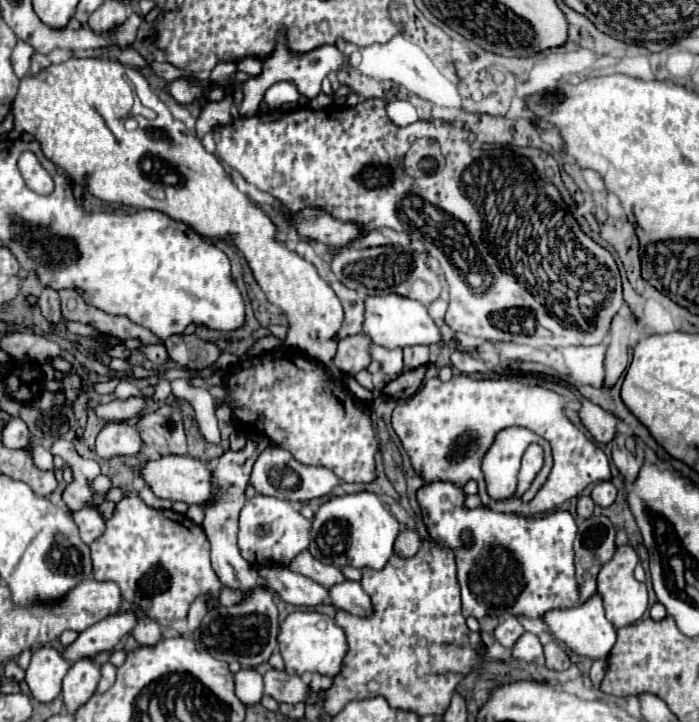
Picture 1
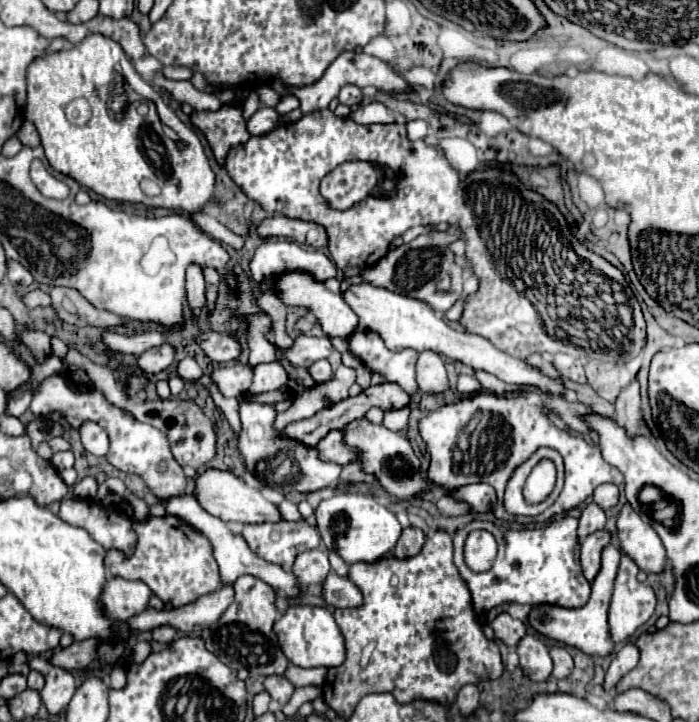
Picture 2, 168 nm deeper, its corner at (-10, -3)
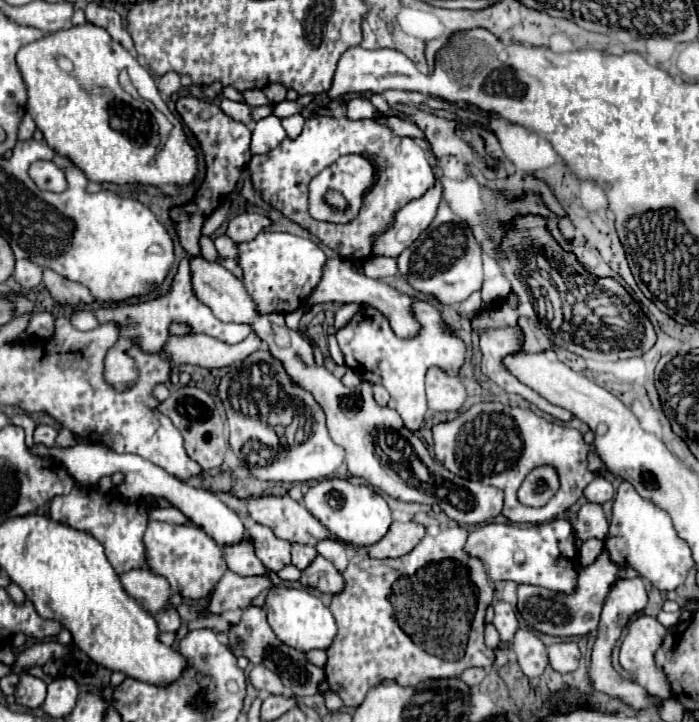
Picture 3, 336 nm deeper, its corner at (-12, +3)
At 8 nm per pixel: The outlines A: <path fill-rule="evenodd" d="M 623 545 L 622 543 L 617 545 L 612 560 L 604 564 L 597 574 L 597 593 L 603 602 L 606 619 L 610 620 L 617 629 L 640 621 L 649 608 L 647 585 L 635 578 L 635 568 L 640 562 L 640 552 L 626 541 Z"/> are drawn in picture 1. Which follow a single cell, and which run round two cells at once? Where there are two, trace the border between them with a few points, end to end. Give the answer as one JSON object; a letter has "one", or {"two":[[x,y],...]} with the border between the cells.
{"A":"one"}

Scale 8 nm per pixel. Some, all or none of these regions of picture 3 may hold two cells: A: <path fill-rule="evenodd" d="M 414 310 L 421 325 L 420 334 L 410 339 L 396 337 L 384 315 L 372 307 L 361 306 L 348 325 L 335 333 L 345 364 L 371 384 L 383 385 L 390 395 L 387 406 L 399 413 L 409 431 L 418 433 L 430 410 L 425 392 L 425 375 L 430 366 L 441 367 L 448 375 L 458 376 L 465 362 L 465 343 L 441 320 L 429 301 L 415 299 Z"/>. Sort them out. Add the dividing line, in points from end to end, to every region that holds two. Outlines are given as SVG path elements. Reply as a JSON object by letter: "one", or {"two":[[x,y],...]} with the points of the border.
{"A":"one"}

